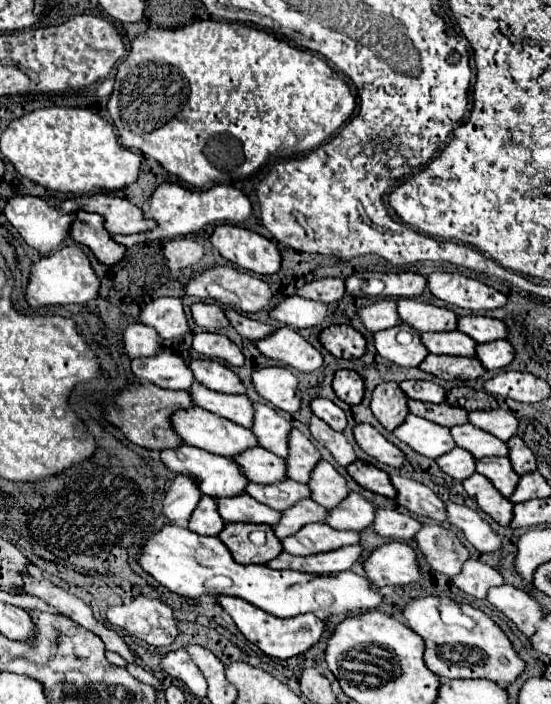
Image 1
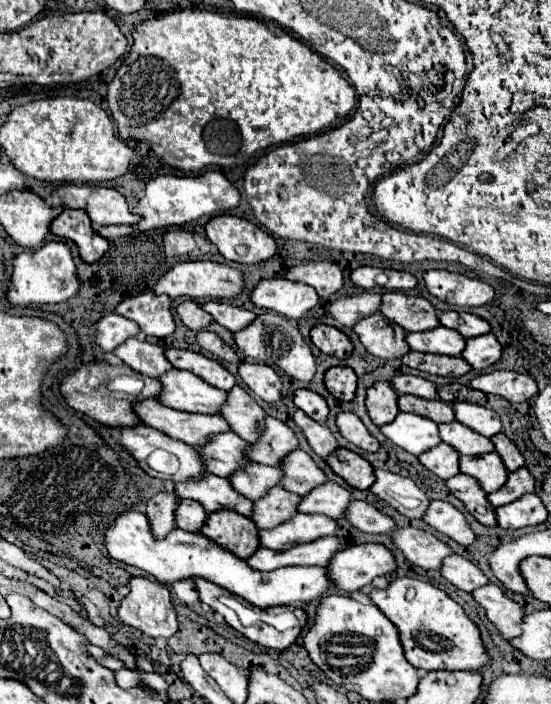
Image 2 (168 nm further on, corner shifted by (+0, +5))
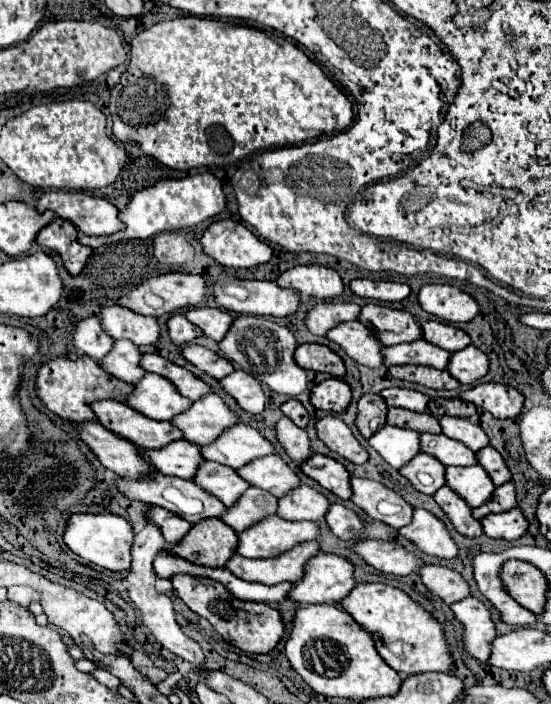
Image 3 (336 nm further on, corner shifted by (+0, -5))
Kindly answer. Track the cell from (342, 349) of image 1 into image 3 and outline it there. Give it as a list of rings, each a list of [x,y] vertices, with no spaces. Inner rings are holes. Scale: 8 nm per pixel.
[[[299,345],[295,349],[295,363],[299,367],[305,367],[307,371],[317,371],[317,373],[327,373],[331,377],[345,377],[345,365],[339,355],[335,355],[329,347],[325,345]]]

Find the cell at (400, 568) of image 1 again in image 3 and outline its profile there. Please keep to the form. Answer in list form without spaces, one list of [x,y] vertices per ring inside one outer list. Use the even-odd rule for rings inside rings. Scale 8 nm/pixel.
[[[319,551],[305,563],[303,577],[293,583],[287,597],[295,603],[337,603],[353,587],[353,565],[343,557]]]

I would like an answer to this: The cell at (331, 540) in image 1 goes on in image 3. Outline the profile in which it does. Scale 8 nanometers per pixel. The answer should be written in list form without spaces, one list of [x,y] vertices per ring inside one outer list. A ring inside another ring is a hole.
[[[269,515],[249,529],[237,533],[237,553],[245,557],[265,559],[275,557],[281,551],[289,551],[289,547],[317,539],[319,527],[313,521],[285,521],[277,515]]]

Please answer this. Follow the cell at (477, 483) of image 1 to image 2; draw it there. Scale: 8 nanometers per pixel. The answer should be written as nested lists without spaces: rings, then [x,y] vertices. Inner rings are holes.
[[[459,473],[451,479],[447,479],[447,487],[455,493],[455,497],[459,497],[467,511],[483,525],[493,527],[497,525],[497,515],[495,515],[495,507],[489,503],[487,493],[481,489],[481,485],[475,481],[475,477]]]

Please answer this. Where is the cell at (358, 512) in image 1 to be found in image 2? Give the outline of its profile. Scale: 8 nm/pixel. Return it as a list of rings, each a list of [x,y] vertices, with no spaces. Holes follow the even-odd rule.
[[[327,481],[319,489],[315,489],[313,493],[303,497],[299,511],[301,513],[319,513],[319,515],[327,515],[331,519],[341,519],[341,517],[345,517],[345,511],[351,501],[353,501],[351,493],[345,487]]]

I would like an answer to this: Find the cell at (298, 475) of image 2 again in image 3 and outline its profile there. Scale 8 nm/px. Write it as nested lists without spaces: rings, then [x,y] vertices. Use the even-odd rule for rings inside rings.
[[[279,455],[253,459],[245,467],[237,469],[237,475],[241,475],[241,479],[245,479],[251,487],[265,489],[275,497],[281,497],[285,491],[291,491],[299,485],[299,477],[283,463]]]

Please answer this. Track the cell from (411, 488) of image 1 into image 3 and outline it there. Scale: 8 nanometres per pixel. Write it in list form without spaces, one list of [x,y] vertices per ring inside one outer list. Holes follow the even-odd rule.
[[[351,477],[351,501],[363,509],[371,519],[381,521],[393,529],[409,525],[413,507],[395,491],[371,479]]]

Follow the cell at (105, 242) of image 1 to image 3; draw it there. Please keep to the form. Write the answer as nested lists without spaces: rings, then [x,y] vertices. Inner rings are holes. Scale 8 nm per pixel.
[[[59,217],[53,219],[47,227],[43,227],[39,231],[39,235],[35,237],[35,241],[39,245],[59,253],[65,269],[71,275],[79,275],[83,265],[87,263],[87,259],[91,255],[89,247],[83,247],[77,243],[77,229]]]

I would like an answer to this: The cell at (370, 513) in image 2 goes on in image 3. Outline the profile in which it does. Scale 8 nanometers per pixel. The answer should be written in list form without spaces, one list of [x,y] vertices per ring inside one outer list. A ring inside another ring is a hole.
[[[329,505],[325,513],[325,523],[343,541],[355,541],[363,529],[359,517],[343,505]]]

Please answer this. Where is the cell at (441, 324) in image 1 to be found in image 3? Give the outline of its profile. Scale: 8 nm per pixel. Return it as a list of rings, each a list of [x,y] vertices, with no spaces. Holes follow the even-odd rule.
[[[365,305],[357,317],[363,325],[371,327],[381,345],[397,345],[411,343],[421,339],[421,329],[415,317],[407,311],[389,309],[383,305]]]

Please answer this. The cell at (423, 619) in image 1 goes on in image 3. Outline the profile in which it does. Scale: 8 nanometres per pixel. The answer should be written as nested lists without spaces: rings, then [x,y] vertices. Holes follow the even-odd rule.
[[[357,583],[353,591],[341,599],[341,607],[355,619],[355,623],[372,634],[381,659],[401,673],[401,677],[423,671],[449,673],[453,661],[443,637],[443,625],[425,613],[423,607],[419,607],[403,591],[385,583]]]

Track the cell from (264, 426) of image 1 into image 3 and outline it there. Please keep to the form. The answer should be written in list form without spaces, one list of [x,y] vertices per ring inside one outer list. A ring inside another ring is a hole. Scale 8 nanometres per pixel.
[[[215,393],[203,395],[201,399],[193,401],[189,409],[171,419],[171,425],[183,433],[181,439],[195,445],[213,443],[213,439],[217,439],[225,427],[231,427],[235,423],[237,417]]]

